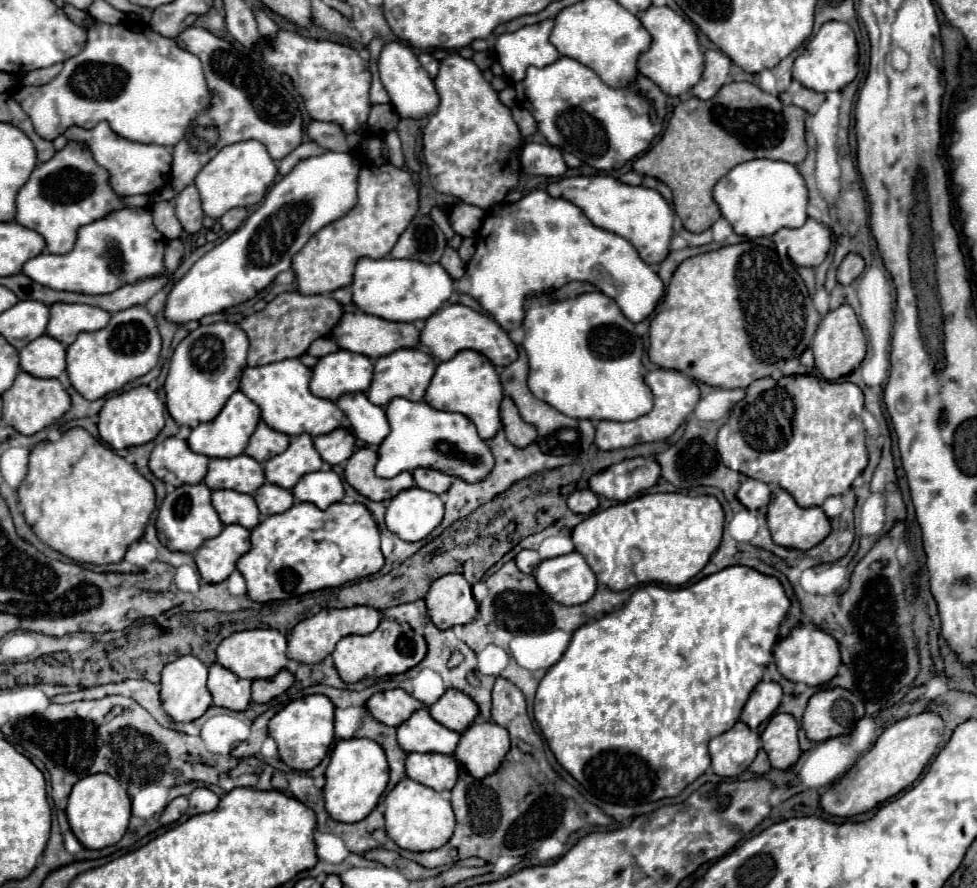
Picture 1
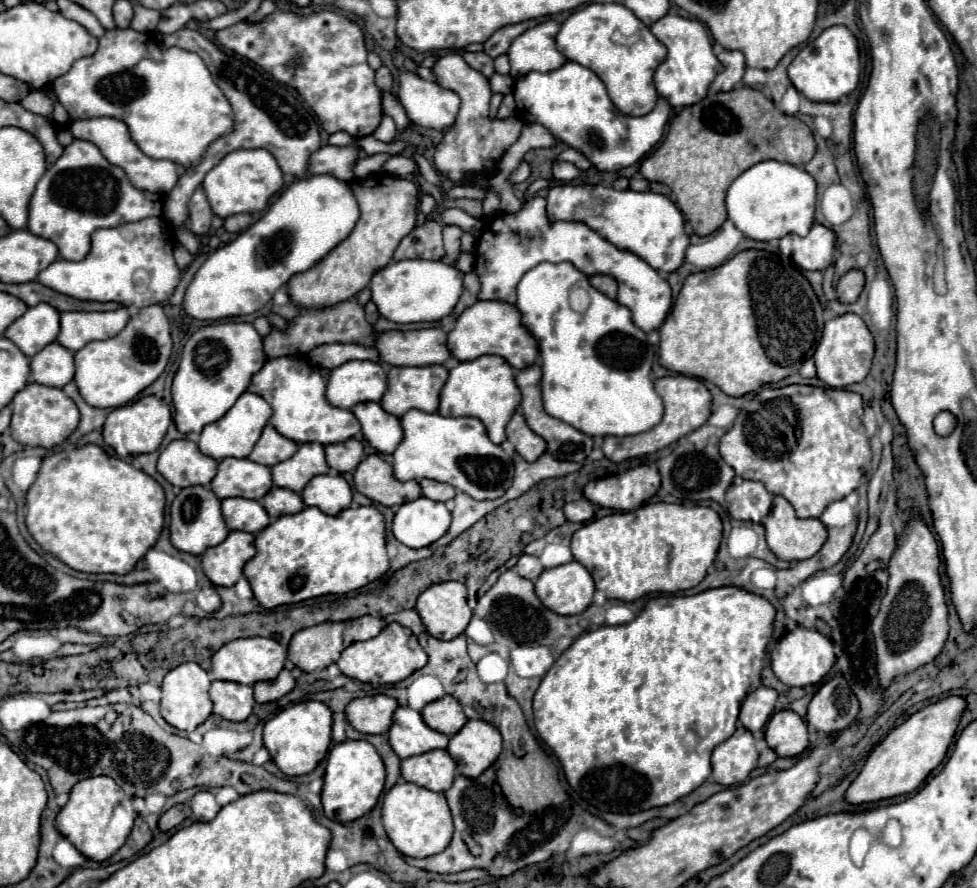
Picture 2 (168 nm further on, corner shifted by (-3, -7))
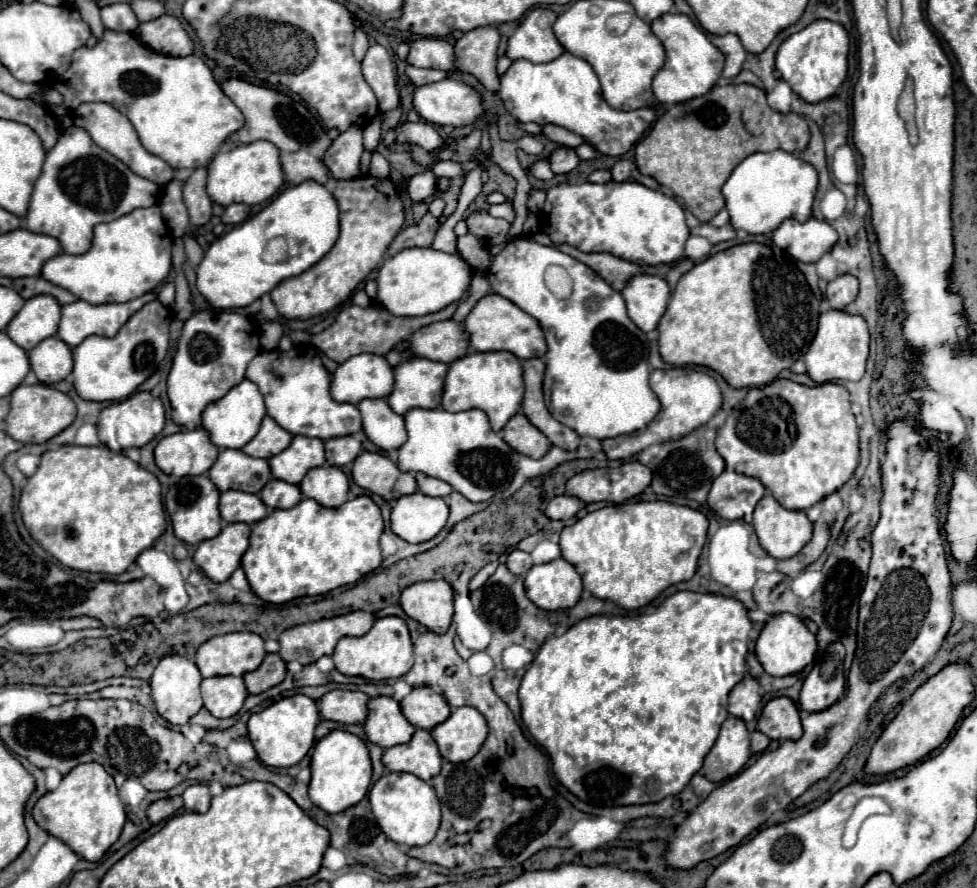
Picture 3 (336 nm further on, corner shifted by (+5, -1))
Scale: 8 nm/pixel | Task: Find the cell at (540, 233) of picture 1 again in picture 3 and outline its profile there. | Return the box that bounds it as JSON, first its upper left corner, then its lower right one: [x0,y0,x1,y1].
[622,276,670,332]

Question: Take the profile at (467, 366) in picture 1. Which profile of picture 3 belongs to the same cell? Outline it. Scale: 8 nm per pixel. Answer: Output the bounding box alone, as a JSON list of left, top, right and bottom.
[442,352,524,432]

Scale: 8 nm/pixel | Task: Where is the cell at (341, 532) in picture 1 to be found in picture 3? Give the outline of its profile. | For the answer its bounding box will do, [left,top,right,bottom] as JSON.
[242,496,384,604]

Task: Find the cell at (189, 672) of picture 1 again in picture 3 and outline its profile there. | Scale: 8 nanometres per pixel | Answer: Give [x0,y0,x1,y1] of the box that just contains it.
[150,654,202,724]

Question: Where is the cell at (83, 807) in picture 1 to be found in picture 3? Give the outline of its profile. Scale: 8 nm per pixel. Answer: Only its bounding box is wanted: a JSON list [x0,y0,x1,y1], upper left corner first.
[32,762,126,862]

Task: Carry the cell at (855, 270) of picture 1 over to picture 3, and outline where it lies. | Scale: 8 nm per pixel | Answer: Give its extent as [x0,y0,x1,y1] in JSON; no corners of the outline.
[826,274,858,310]

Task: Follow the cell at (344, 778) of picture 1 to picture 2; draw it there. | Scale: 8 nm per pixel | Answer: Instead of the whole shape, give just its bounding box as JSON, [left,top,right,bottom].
[322,740,386,822]

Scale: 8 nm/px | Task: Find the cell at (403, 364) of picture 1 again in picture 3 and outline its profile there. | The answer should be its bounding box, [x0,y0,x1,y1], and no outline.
[386,358,448,414]

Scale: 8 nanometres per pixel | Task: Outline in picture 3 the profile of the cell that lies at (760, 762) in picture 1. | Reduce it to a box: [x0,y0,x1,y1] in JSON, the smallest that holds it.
[752,730,770,754]

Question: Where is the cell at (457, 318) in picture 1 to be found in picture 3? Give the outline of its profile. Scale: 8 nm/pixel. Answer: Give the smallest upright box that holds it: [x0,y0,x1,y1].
[464,294,546,358]

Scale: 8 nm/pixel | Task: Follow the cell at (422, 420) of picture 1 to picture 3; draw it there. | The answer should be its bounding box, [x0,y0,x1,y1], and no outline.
[398,408,518,502]

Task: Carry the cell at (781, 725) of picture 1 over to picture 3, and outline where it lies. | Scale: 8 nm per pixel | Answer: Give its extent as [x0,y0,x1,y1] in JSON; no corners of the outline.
[758,696,802,740]

